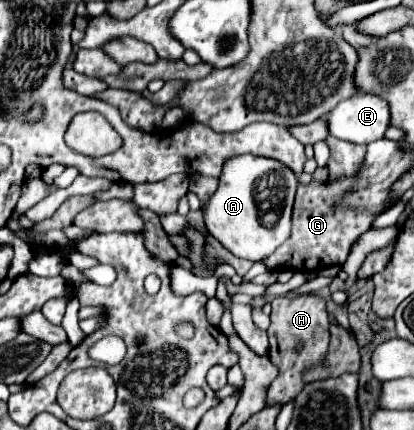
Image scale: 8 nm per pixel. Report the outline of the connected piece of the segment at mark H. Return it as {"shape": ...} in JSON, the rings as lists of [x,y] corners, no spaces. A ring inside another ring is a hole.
{"shape":[[[304,294],[298,298],[274,298],[272,300],[272,314],[270,314],[270,360],[278,366],[280,374],[268,388],[268,406],[270,404],[286,404],[290,398],[298,396],[304,388],[304,372],[306,368],[314,368],[322,364],[330,346],[330,324],[326,314],[326,300],[320,294]]]}

